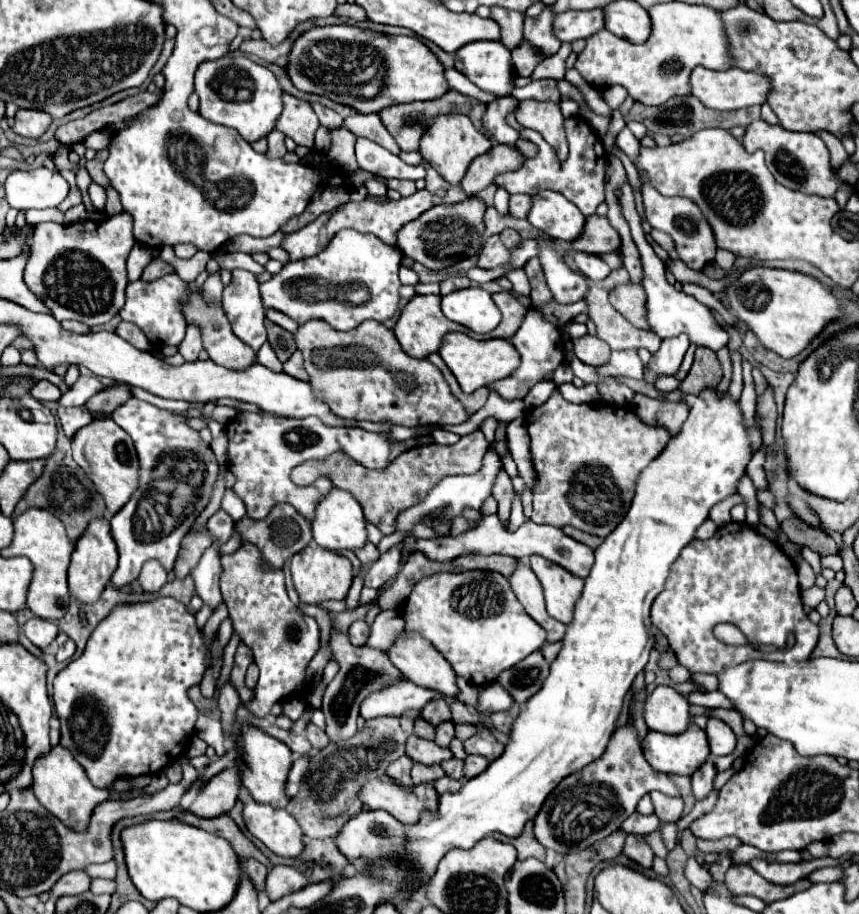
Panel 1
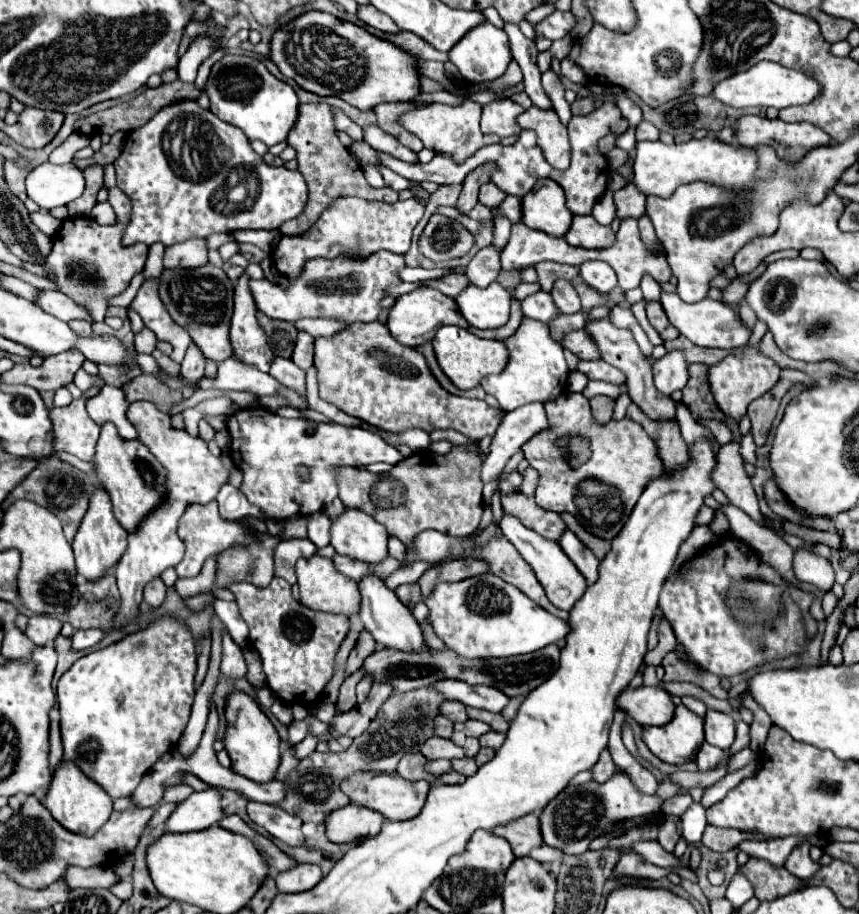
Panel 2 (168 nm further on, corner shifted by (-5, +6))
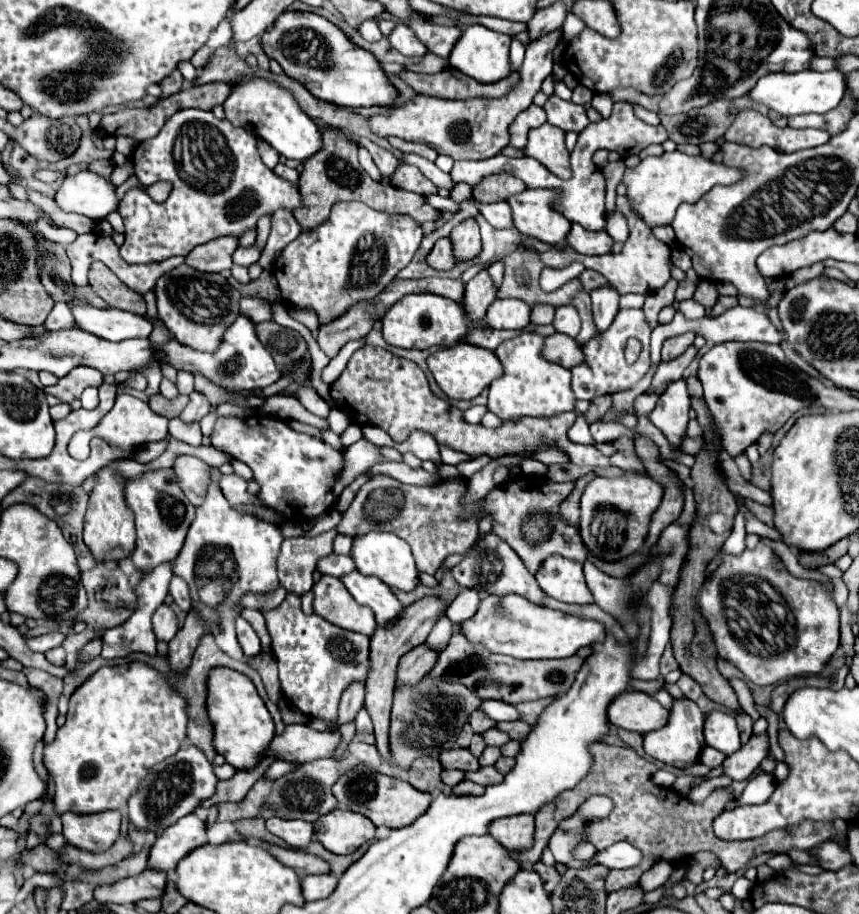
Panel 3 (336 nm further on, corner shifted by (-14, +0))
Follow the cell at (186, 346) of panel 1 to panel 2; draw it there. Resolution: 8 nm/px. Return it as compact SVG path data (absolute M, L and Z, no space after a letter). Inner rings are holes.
M189 344L187 348L187 354L181 362L181 376L185 378L185 388L183 388L183 396L189 398L193 394L193 386L195 382L203 376L203 368L205 368L205 356L199 352L197 344Z

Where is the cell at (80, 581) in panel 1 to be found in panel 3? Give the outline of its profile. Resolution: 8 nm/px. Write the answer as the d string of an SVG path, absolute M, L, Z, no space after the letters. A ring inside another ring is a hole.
M104 466L96 472L96 486L90 492L88 512L84 522L84 542L98 562L104 560L120 562L128 558L134 550L134 542L136 542L134 514L130 514L130 508L126 506L126 498L122 498L122 482L126 480L110 466Z

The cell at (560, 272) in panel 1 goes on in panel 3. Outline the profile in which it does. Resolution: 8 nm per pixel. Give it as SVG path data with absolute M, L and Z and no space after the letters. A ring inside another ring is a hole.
M560 306L560 308L556 308L556 316L554 316L552 326L560 334L576 338L578 330L580 330L580 318L578 318L576 308L574 306Z

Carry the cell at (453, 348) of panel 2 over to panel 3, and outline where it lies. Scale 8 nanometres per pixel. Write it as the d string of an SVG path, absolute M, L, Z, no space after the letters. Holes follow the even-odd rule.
M458 342L450 348L442 348L428 358L428 368L436 380L436 384L442 388L442 392L452 400L472 400L476 398L494 378L502 374L502 366L498 364L498 358L478 346L470 346L464 342Z

